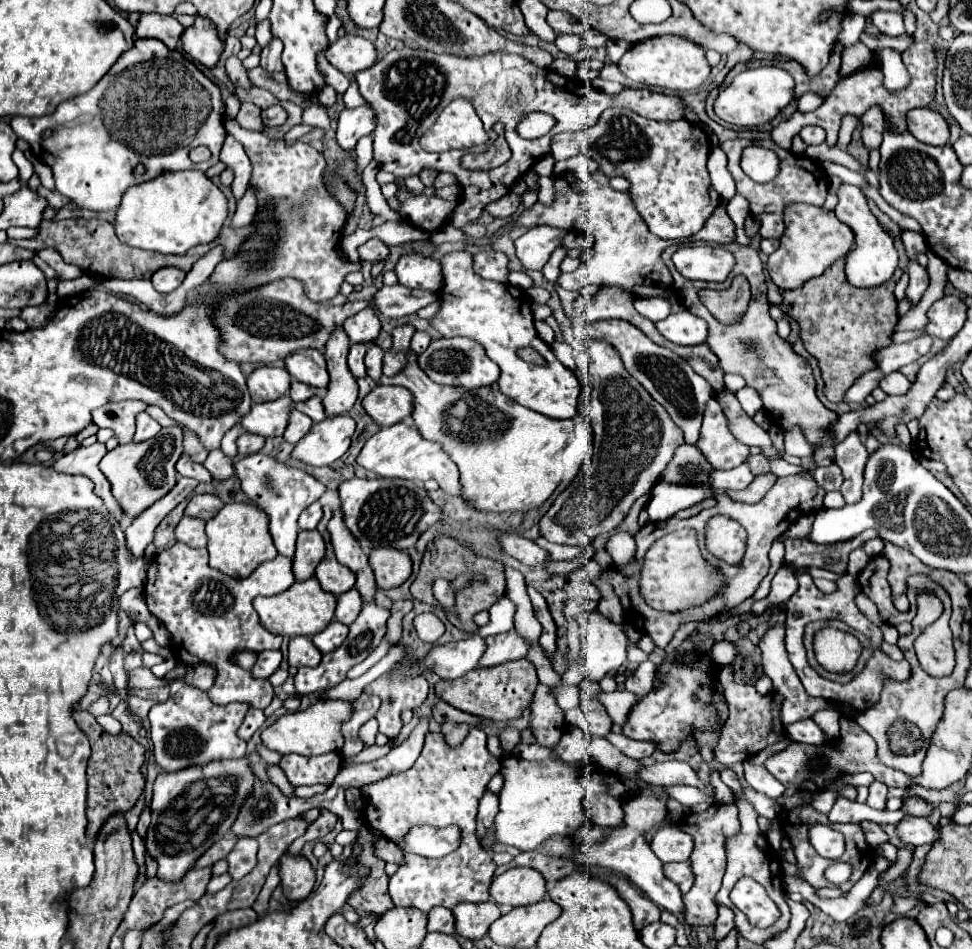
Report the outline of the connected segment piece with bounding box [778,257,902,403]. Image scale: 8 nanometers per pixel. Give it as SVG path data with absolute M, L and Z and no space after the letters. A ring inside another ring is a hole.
M840 257L820 277L806 281L796 291L780 291L782 303L778 303L784 314L798 319L804 347L810 347L810 355L818 359L818 367L824 379L824 395L834 403L842 401L848 387L852 387L860 375L878 367L872 359L872 353L892 343L892 333L898 323L898 301L894 297L894 285L902 275L898 269L890 281L882 283L882 287L854 287L846 279L844 263L846 257ZM864 331L874 331L874 347Z

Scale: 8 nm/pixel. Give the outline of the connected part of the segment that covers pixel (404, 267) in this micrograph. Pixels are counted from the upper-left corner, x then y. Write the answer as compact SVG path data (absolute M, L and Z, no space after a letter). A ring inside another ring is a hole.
M418 253L400 257L400 261L394 267L394 273L398 277L398 283L404 287L412 287L412 289L422 287L428 291L436 291L442 287L440 263Z

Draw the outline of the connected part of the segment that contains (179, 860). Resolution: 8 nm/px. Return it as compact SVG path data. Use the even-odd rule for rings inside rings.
M226 759L226 761L208 763L206 767L190 767L186 771L160 773L158 777L164 777L164 779L156 779L156 783L154 783L152 823L148 829L146 849L158 861L158 877L166 879L166 881L178 881L192 867L194 859L198 859L198 855L202 855L214 843L214 837L222 839L230 831L230 827L238 815L238 807L244 803L246 795L252 791L254 771L250 769L246 759ZM206 819L208 819L208 833L200 833L198 829L202 827L202 823Z

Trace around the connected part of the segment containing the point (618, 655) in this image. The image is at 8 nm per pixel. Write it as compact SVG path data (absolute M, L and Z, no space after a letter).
M598 611L594 613L582 613L578 617L580 623L580 643L582 643L582 657L580 663L574 663L574 667L568 667L568 671L562 675L562 685L578 685L578 679L584 675L590 675L592 679L600 681L610 671L616 671L620 665L626 663L626 645L628 637L624 633L624 625L610 623L606 617L602 617Z

